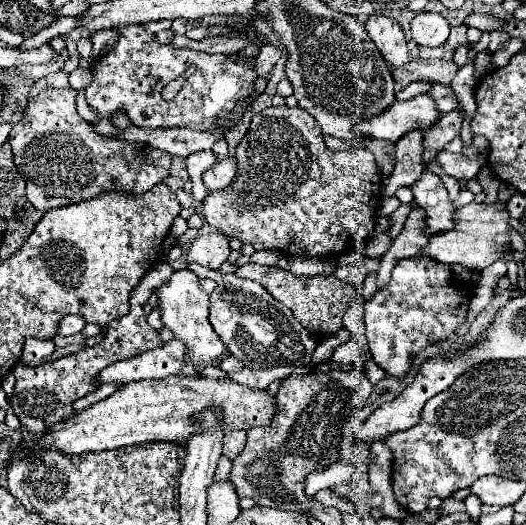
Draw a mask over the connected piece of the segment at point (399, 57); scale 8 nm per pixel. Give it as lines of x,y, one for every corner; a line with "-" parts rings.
370,17
366,23
366,29
386,63
390,63
392,67
404,67
410,61
404,31
394,19

